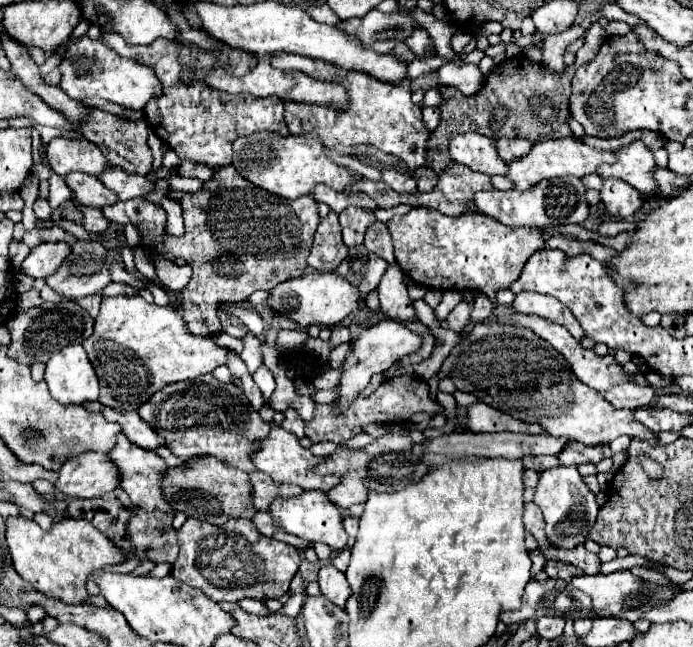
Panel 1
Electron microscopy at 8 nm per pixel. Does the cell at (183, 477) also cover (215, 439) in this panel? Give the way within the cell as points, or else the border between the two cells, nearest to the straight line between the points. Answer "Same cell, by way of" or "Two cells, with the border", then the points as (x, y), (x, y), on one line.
Two cells, with the border (185, 463), (194, 461), (197, 457), (213, 456), (216, 460), (223, 462), (230, 468), (237, 468), (242, 472), (249, 473)

